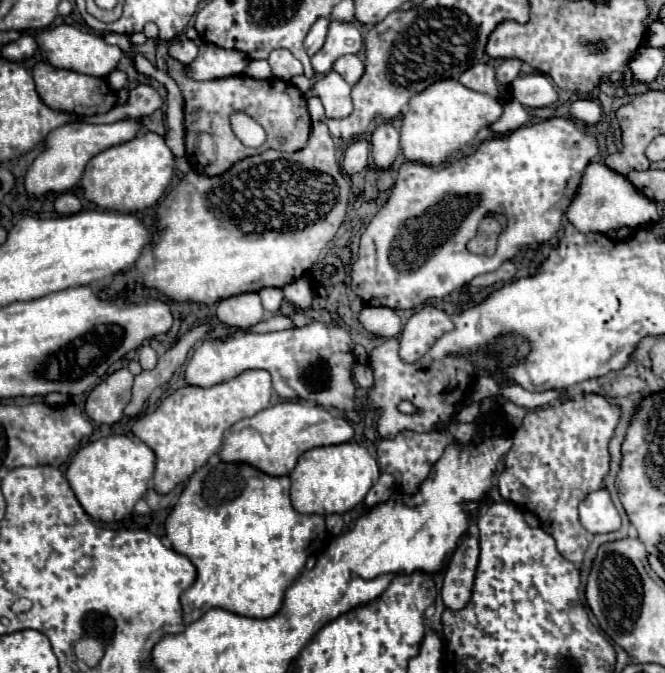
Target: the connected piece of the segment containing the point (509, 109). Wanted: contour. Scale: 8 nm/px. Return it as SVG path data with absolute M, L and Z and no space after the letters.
M508 100L504 104L502 118L492 124L492 130L498 134L506 134L506 132L512 132L512 130L516 130L522 124L528 124L532 120L534 120L534 114L528 108L524 108L518 100Z

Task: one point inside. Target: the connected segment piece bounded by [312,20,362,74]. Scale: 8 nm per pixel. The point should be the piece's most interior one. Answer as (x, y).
(343, 38)

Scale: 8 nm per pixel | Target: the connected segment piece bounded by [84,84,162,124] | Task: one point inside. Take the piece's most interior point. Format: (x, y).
(143, 100)

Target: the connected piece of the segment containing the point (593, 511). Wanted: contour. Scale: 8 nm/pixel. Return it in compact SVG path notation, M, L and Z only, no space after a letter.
M606 488L590 492L580 502L578 512L580 512L580 524L590 534L604 534L604 532L614 532L620 528L620 516Z

